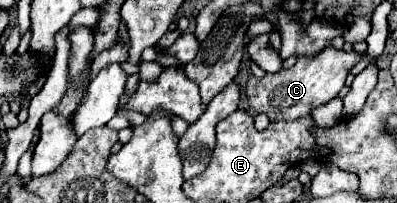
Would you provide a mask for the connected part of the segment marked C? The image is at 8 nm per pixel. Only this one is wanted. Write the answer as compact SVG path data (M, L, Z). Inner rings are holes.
M329 46L315 58L299 58L293 68L289 70L279 70L275 74L265 74L263 78L255 78L253 74L247 80L245 94L249 102L249 110L253 114L267 114L271 122L293 122L303 116L309 116L311 110L327 104L333 100L339 90L345 84L345 78L349 76L351 68L361 62L365 54L361 52L345 52L345 50L335 50Z

